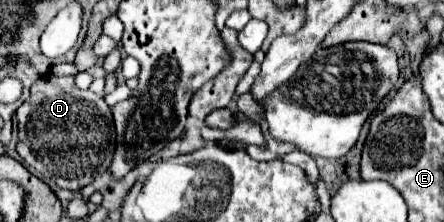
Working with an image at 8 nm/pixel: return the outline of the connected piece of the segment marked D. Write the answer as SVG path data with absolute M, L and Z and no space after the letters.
M45 76L31 88L31 96L17 108L19 144L17 152L23 162L35 168L45 178L51 178L59 188L81 190L95 176L103 174L115 152L113 116L103 96L83 92L75 86L75 76Z

